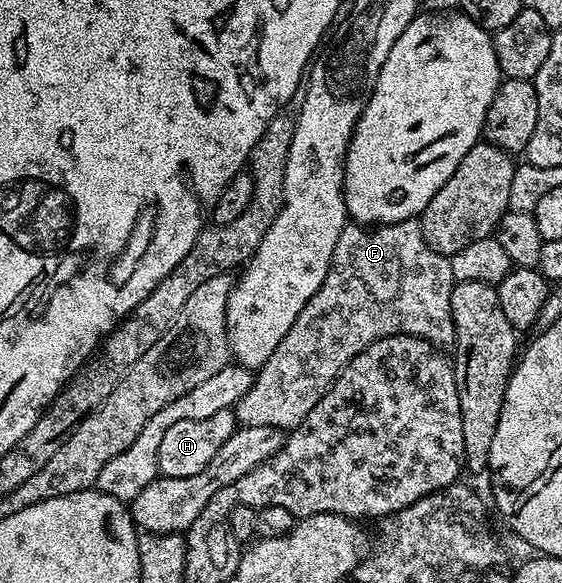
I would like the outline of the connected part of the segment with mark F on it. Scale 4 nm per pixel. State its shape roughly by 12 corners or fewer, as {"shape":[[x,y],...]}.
{"shape":[[419,219],[345,227],[255,373],[243,426],[297,428],[375,340],[455,345]]}

